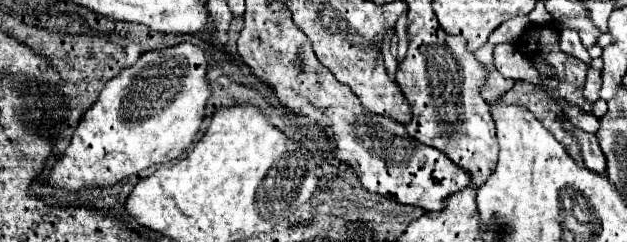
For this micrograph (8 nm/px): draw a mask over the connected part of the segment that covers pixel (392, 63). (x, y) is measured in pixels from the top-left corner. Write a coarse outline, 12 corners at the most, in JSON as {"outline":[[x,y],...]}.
{"outline":[[395,29],[385,35],[381,52],[384,58],[385,69],[395,81],[397,59],[390,53],[391,39],[395,35]]}

